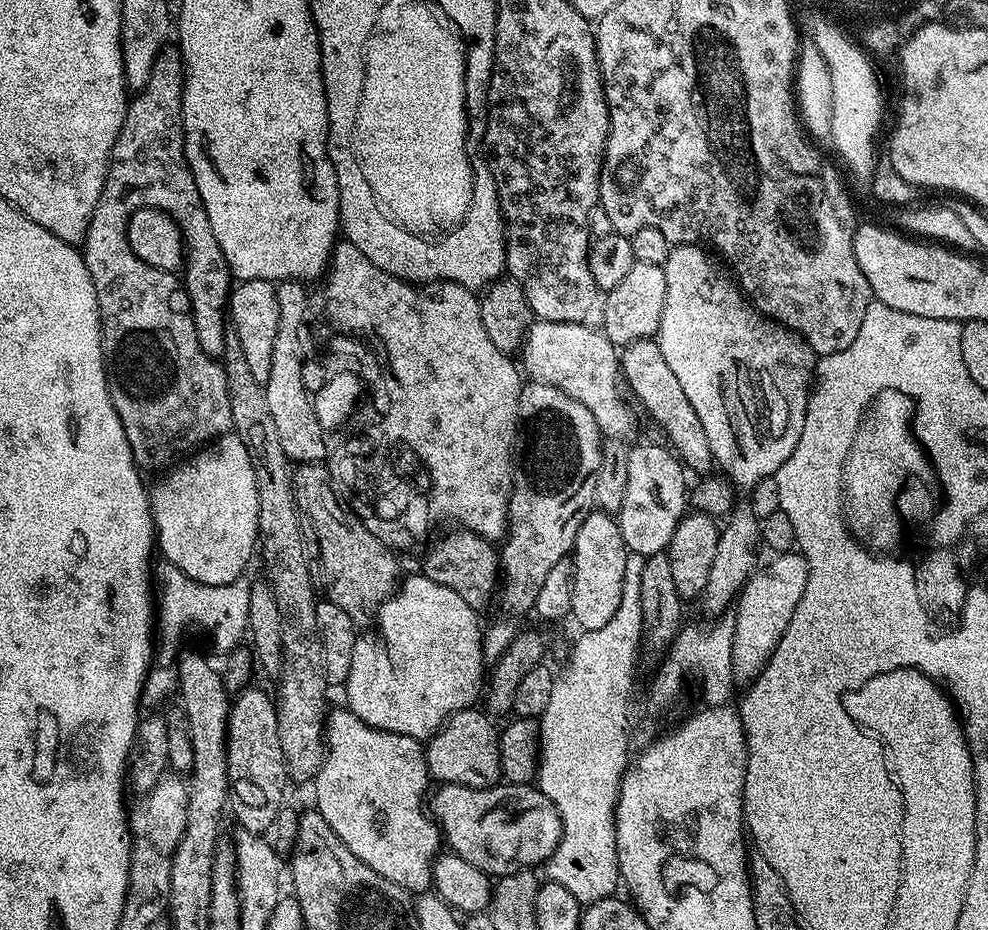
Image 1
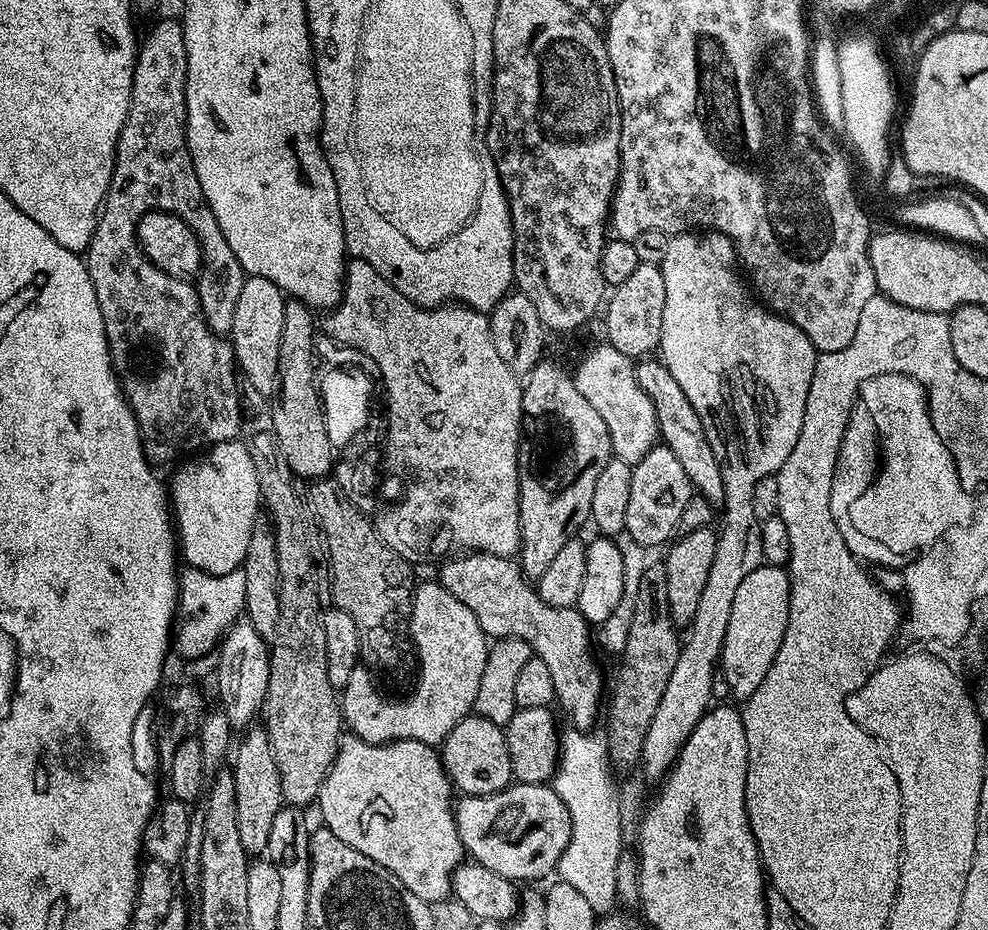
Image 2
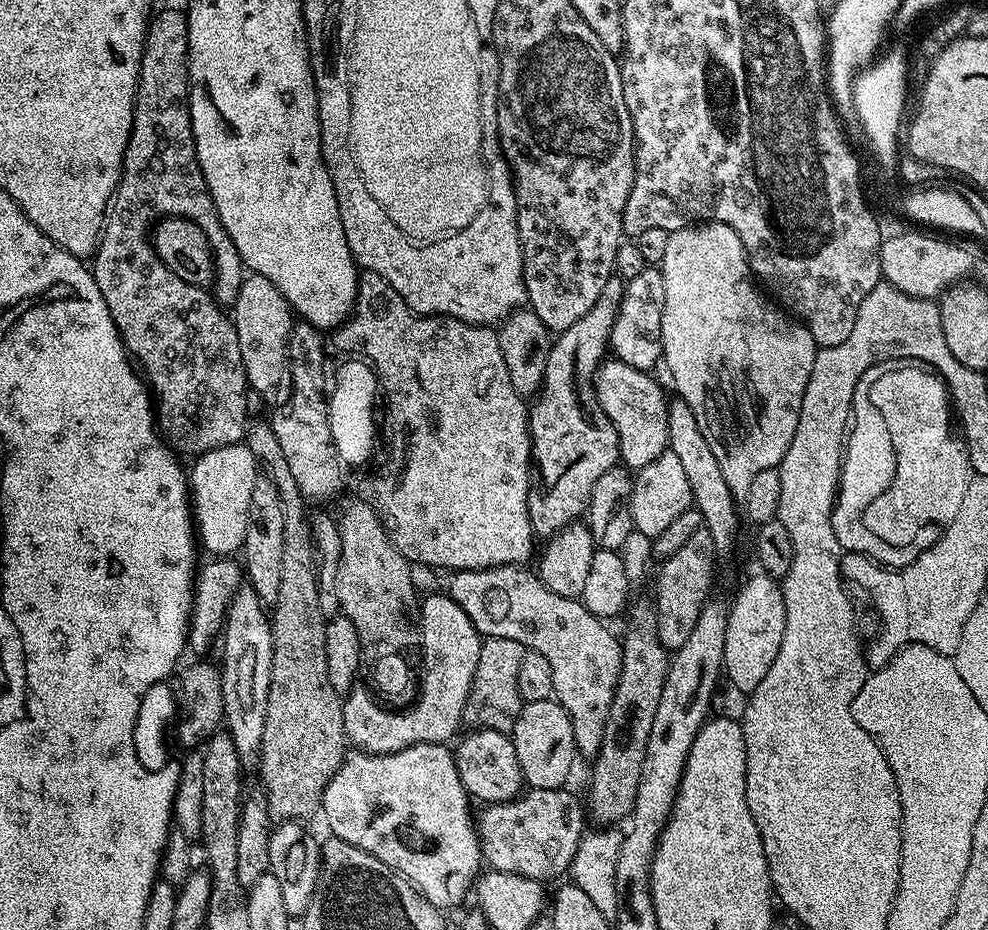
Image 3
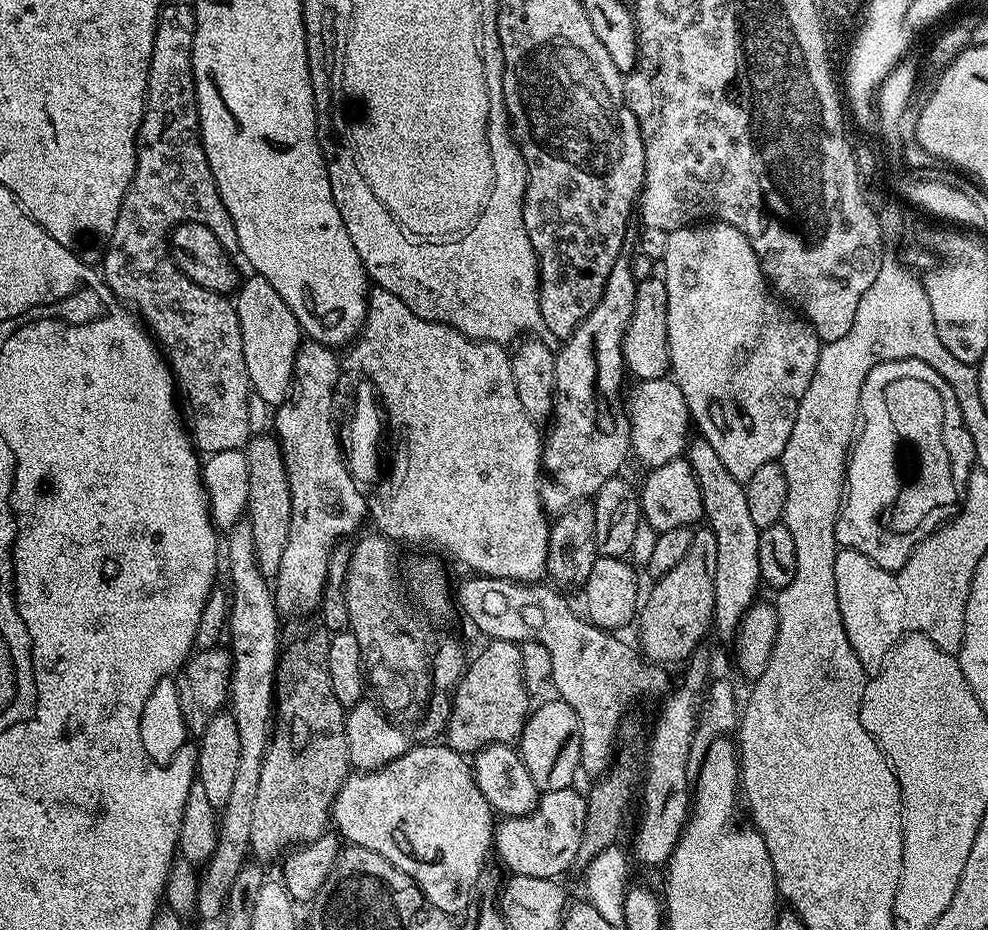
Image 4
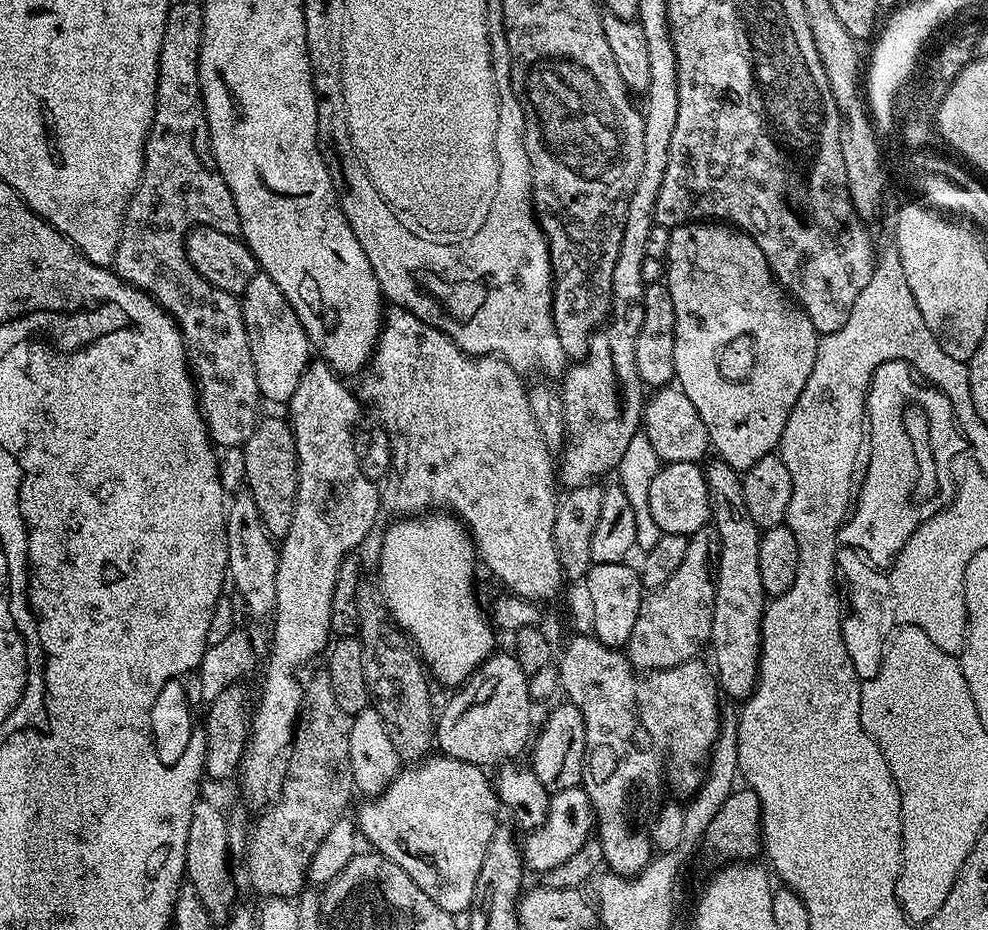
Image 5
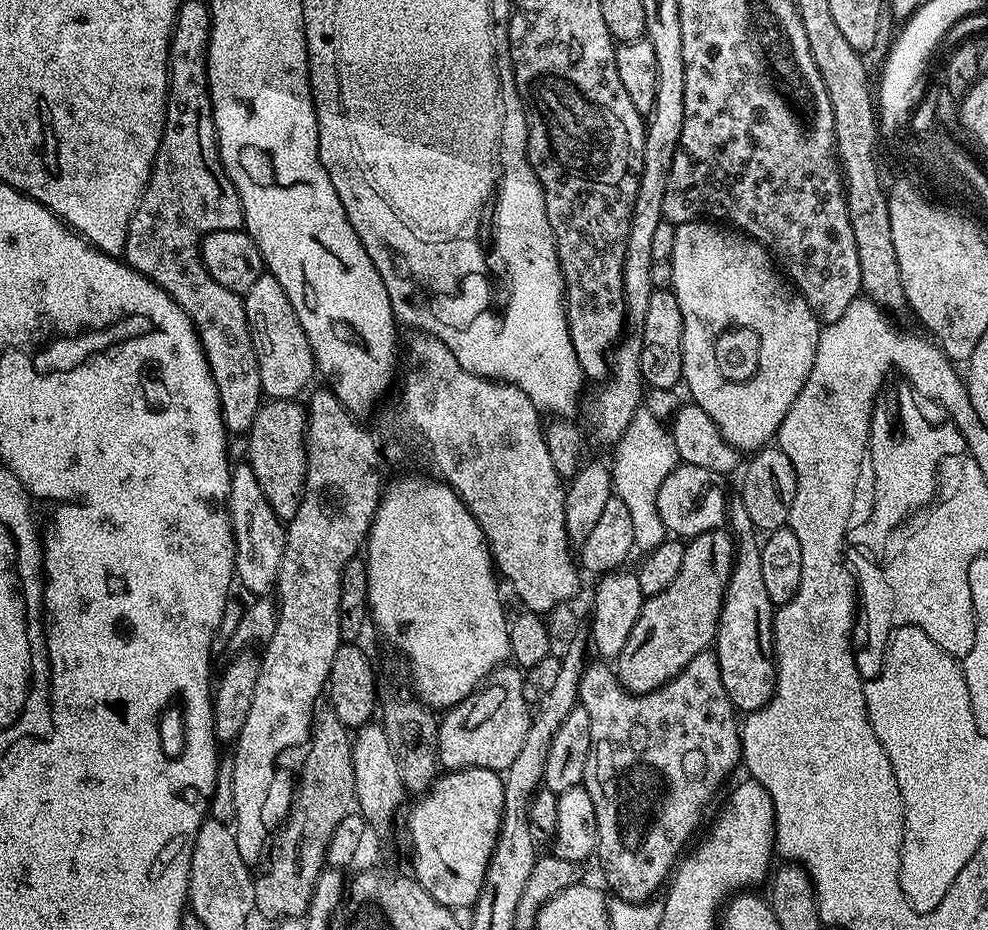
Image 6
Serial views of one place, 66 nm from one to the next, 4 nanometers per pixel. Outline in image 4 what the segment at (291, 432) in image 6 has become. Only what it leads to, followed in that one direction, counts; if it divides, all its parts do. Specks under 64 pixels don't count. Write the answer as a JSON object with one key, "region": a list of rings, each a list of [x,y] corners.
{"region":[[[255,435],[248,441],[244,453],[249,467],[250,481],[246,516],[251,526],[251,533],[254,535],[255,556],[258,558],[259,570],[262,575],[272,580],[276,577],[282,553],[286,542],[289,541],[292,499],[288,475],[285,472],[279,440],[273,435]]]}

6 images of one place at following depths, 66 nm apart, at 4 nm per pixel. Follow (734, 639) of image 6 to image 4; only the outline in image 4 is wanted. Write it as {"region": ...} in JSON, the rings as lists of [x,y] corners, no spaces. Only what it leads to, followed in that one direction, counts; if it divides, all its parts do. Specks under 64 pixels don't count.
{"region":[[[702,438],[693,439],[686,449],[686,459],[698,478],[698,490],[702,494],[704,507],[703,519],[714,534],[718,546],[714,566],[714,632],[722,639],[731,641],[740,631],[744,615],[757,599],[756,591],[761,591],[762,588],[758,570],[758,538],[761,529],[754,526],[754,518],[750,518],[750,505],[746,503],[744,484],[736,480],[730,470],[726,470],[710,442]]]}

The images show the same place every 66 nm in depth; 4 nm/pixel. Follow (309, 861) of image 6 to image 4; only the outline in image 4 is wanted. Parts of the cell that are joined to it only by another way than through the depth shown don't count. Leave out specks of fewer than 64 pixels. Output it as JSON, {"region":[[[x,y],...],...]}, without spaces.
{"region":[[[312,628],[309,632],[304,632],[301,636],[294,637],[289,644],[287,641],[287,643],[283,645],[282,651],[278,656],[278,663],[276,665],[276,685],[274,688],[274,696],[276,699],[274,704],[274,727],[270,732],[268,749],[264,751],[262,774],[258,778],[258,799],[254,801],[254,822],[250,825],[250,842],[252,843],[250,852],[251,855],[260,862],[269,862],[268,860],[274,859],[276,855],[279,857],[289,846],[303,846],[310,843],[312,840],[317,840],[320,836],[325,835],[327,828],[324,827],[329,827],[332,804],[336,800],[338,790],[344,785],[344,781],[347,780],[350,775],[348,747],[346,746],[346,726],[344,725],[346,709],[343,704],[338,702],[338,698],[334,698],[334,690],[330,686],[328,655],[330,654],[331,641],[332,637],[329,629]]]}

